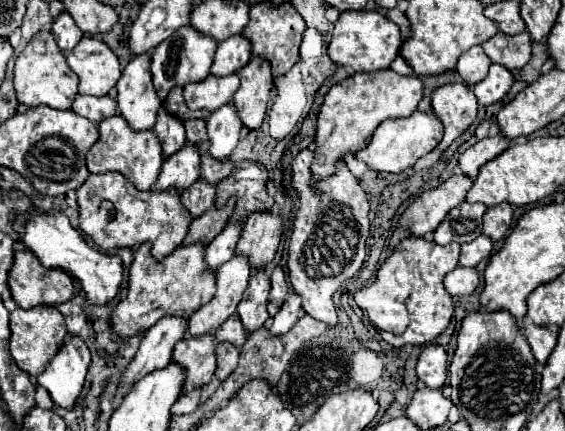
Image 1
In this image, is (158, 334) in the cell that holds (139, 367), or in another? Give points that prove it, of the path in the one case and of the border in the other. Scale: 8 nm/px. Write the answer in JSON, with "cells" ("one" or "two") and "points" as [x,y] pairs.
{"cells":"one","points":[[146,351]]}

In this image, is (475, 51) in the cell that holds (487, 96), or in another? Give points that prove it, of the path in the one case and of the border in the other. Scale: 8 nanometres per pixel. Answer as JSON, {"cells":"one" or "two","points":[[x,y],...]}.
{"cells":"two","points":[[472,87],[474,87],[474,84],[482,82],[482,80],[484,80],[484,78],[488,76],[491,63]]}

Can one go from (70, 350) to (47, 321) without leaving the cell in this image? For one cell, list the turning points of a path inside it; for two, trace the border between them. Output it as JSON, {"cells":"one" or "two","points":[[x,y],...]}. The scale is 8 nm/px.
{"cells":"two","points":[[37,377],[46,367],[46,364],[56,355],[59,347],[67,339],[67,335],[71,333]]}

